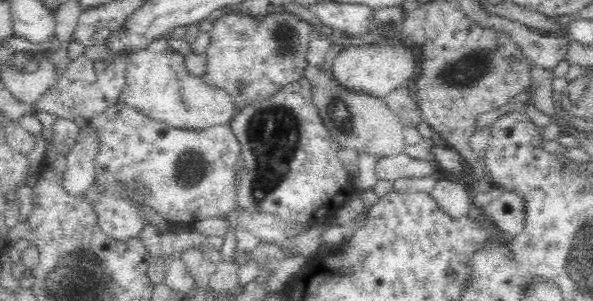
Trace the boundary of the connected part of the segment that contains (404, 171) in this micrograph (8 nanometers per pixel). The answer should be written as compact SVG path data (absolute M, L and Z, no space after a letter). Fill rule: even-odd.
M404 152L392 157L382 157L375 167L377 181L396 181L407 178L435 176L429 162L419 162L409 158Z

